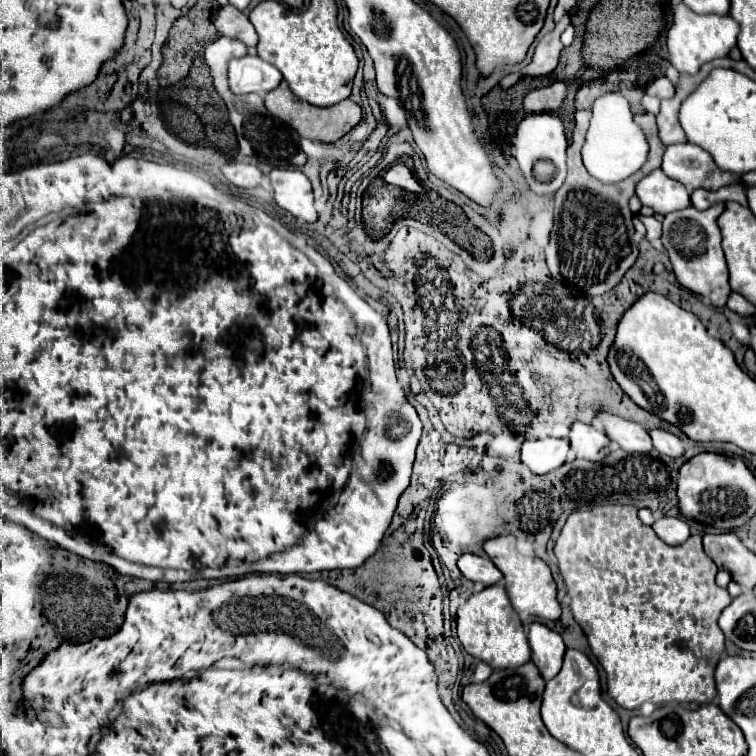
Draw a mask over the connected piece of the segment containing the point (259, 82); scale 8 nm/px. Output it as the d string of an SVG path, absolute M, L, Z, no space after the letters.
M238 57L228 63L228 83L236 95L266 95L282 81L282 73L260 57Z

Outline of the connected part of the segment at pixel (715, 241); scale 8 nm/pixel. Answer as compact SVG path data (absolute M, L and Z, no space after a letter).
M720 201L704 211L686 207L682 211L668 213L662 229L662 243L670 257L678 283L696 295L708 295L712 299L712 305L716 307L724 307L730 293L728 267L720 247L720 229L718 229L718 217L722 215L724 205L726 203Z

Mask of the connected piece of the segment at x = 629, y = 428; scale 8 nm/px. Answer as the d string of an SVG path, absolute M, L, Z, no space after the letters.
M610 415L610 427L612 423L614 423L614 433L610 435L610 439L614 445L630 453L650 453L652 451L650 435L638 423L624 421L616 415Z

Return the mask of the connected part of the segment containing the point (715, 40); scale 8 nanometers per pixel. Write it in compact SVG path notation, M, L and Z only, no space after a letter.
M678 3L672 9L672 27L668 29L668 53L670 63L680 73L696 73L702 63L726 57L728 51L736 45L736 35L740 27L730 15L698 15L690 11L684 3Z

